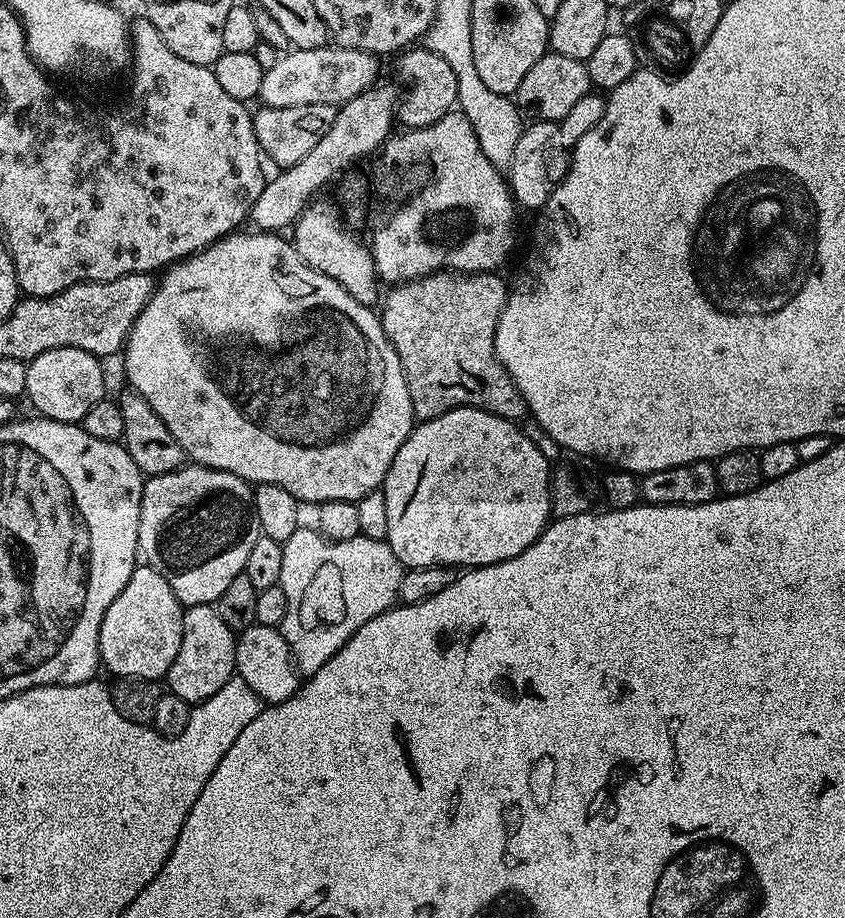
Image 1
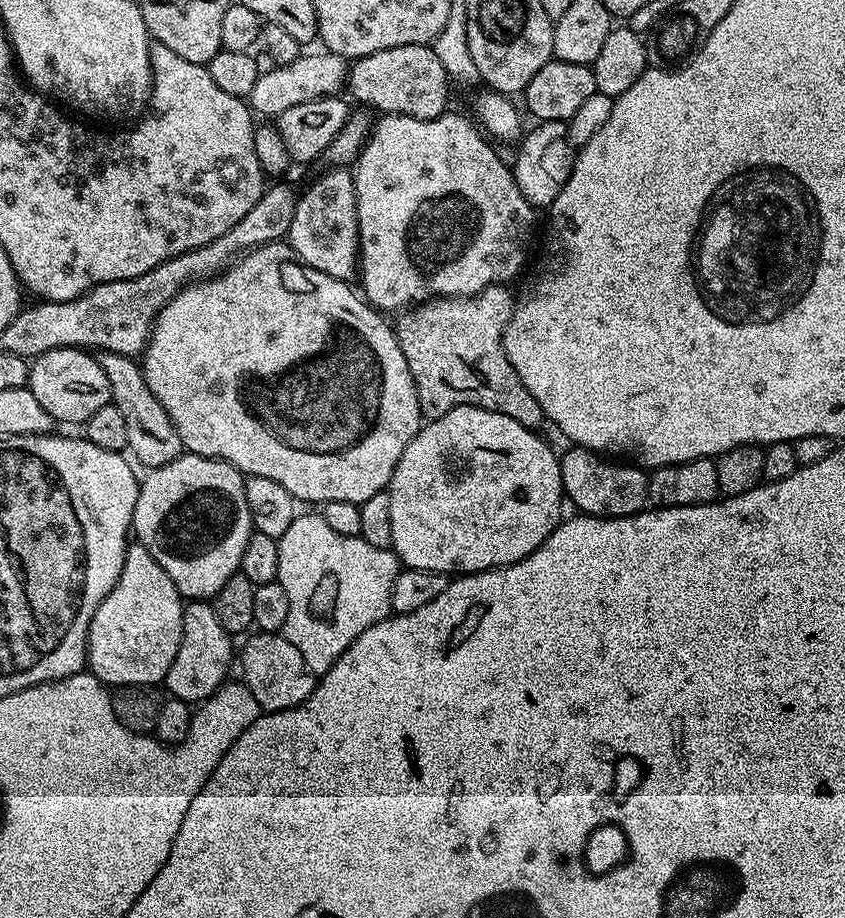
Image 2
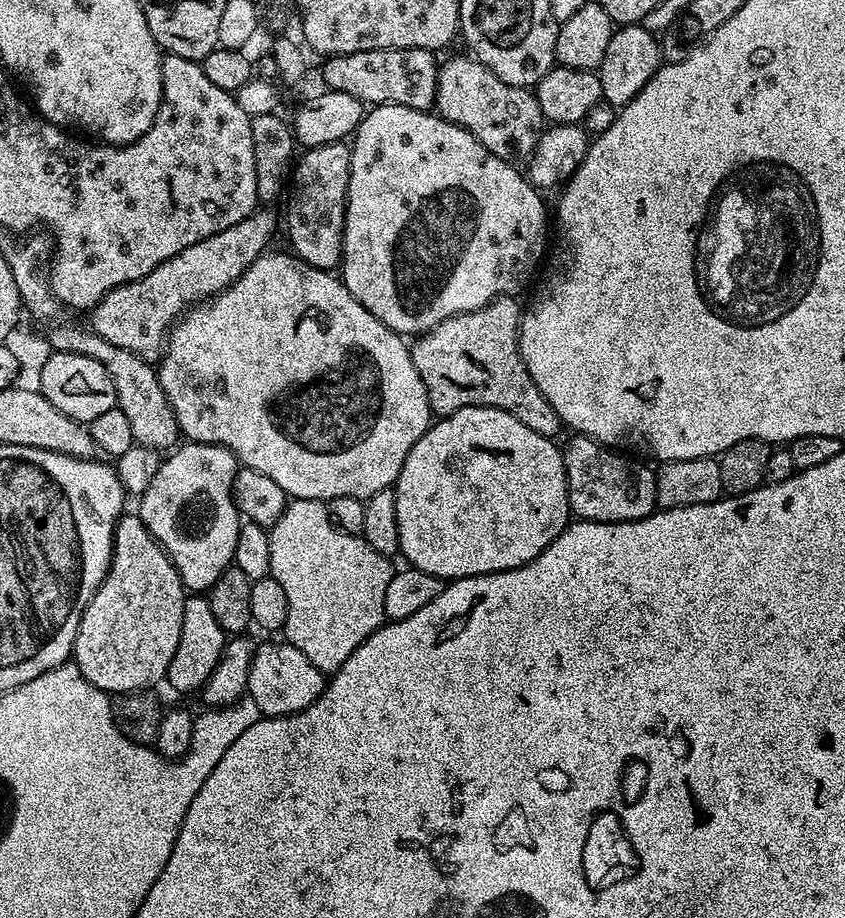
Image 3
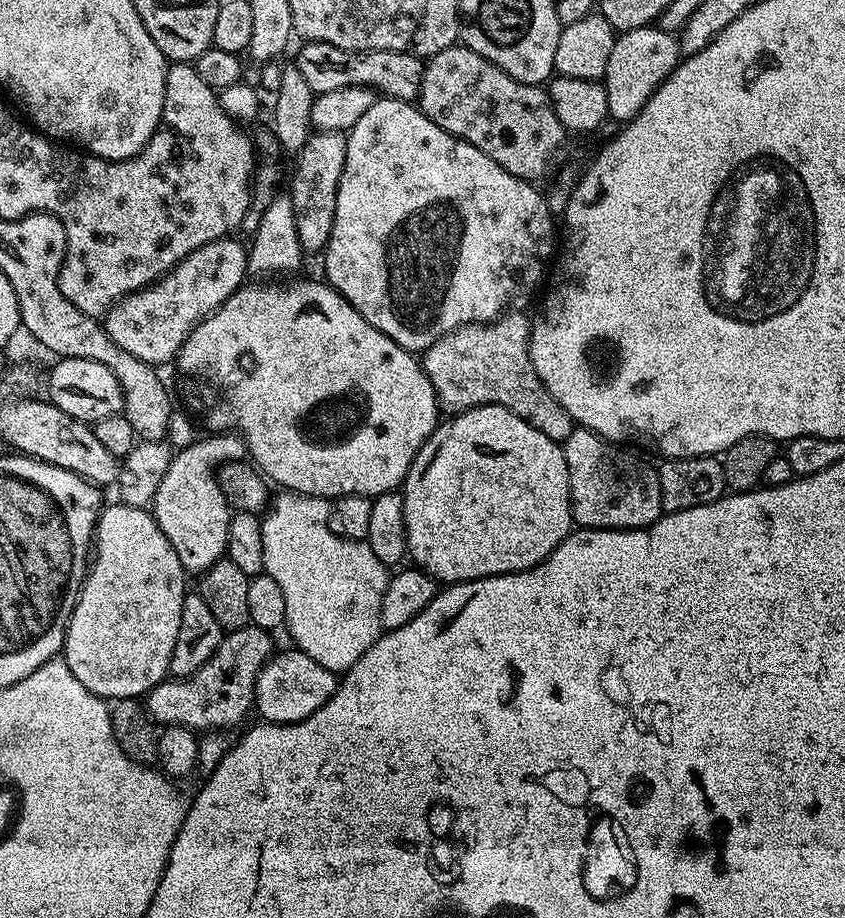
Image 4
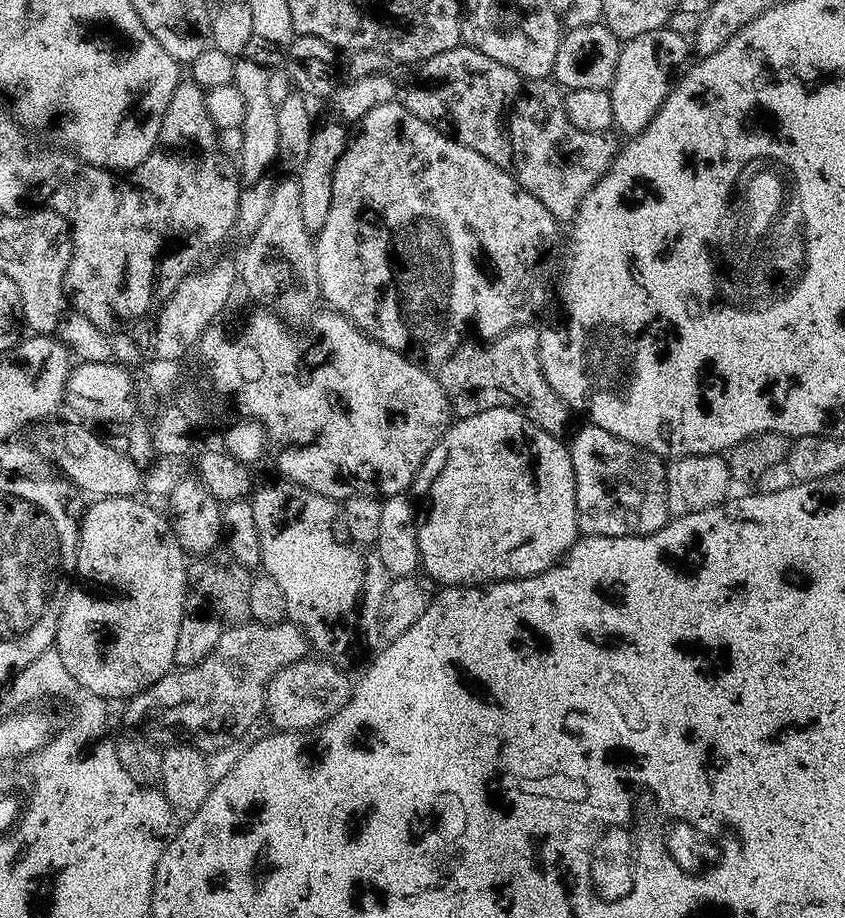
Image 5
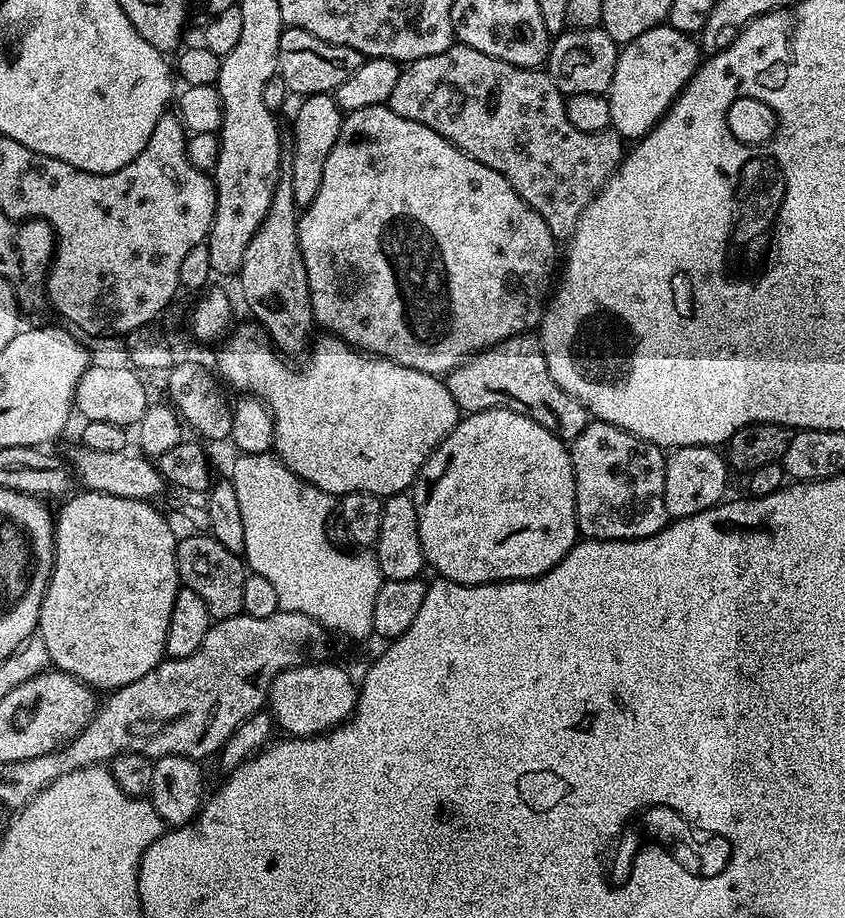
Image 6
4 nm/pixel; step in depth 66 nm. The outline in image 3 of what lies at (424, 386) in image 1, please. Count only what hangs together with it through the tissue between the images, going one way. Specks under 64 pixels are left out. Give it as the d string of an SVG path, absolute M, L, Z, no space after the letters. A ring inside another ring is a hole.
M515 295L496 296L485 308L465 312L463 316L446 318L423 336L415 337L410 348L412 361L426 386L428 401L437 417L449 416L463 408L497 408L506 410L506 414L514 414L514 418L518 418L522 426L530 426L534 434L556 438L559 437L559 432L562 432L558 414L554 414L554 406L550 406L550 402L542 398L542 390L534 386L534 378L530 378L520 357L522 304L516 299Z

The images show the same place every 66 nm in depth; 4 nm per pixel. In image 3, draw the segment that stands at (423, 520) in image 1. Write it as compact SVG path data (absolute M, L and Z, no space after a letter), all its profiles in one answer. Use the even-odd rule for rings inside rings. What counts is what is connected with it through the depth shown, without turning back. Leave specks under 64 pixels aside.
M463 408L457 412L452 412L449 416L437 419L414 442L410 454L406 454L406 462L398 474L394 485L396 494L396 513L398 514L398 538L400 539L401 557L405 556L407 563L411 567L422 570L431 576L440 577L441 581L451 582L460 580L464 576L485 576L491 572L505 572L514 570L542 554L558 534L568 527L570 523L570 509L568 506L568 487L566 486L566 470L564 469L564 453L558 447L555 439L534 434L530 426L522 426L514 414L506 414L506 410L497 408Z

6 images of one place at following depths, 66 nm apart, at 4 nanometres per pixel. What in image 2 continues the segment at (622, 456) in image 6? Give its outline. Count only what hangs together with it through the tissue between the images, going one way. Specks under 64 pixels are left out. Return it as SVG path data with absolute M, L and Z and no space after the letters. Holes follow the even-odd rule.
M569 447L568 453L560 456L560 473L564 495L577 513L585 516L632 516L645 511L649 503L649 473L631 462L617 462L588 448Z

